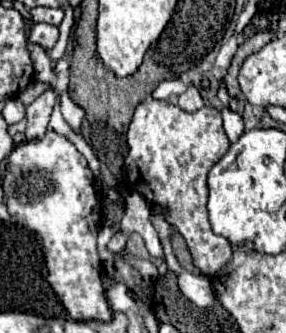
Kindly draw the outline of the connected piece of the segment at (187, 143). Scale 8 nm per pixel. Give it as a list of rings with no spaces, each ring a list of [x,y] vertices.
[[[146,100],[138,104],[128,128],[128,188],[140,192],[148,202],[164,208],[172,230],[184,236],[194,266],[206,276],[214,276],[232,258],[230,242],[212,232],[206,208],[208,172],[228,148],[230,142],[222,128],[222,116],[210,106],[190,114],[166,100]]]

